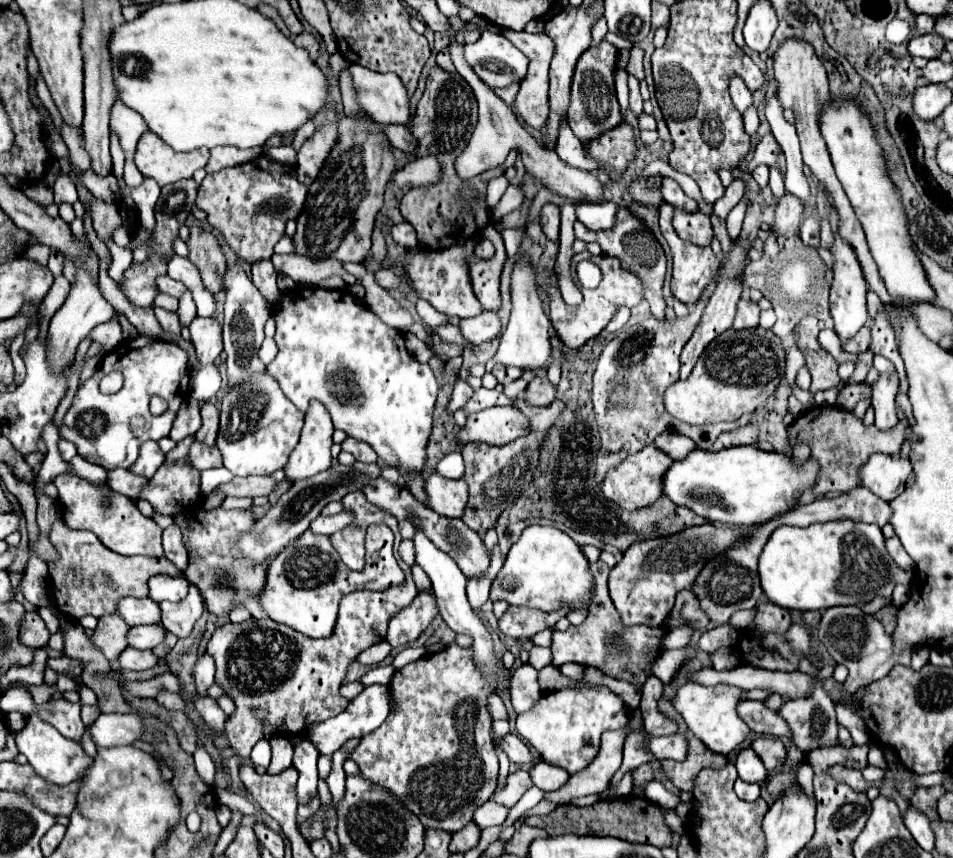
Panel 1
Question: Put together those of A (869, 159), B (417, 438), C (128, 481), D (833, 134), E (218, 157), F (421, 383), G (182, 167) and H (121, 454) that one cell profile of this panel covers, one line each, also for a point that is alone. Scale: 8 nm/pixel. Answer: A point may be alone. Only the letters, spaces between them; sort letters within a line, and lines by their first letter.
A D
B F
C
E
G
H

